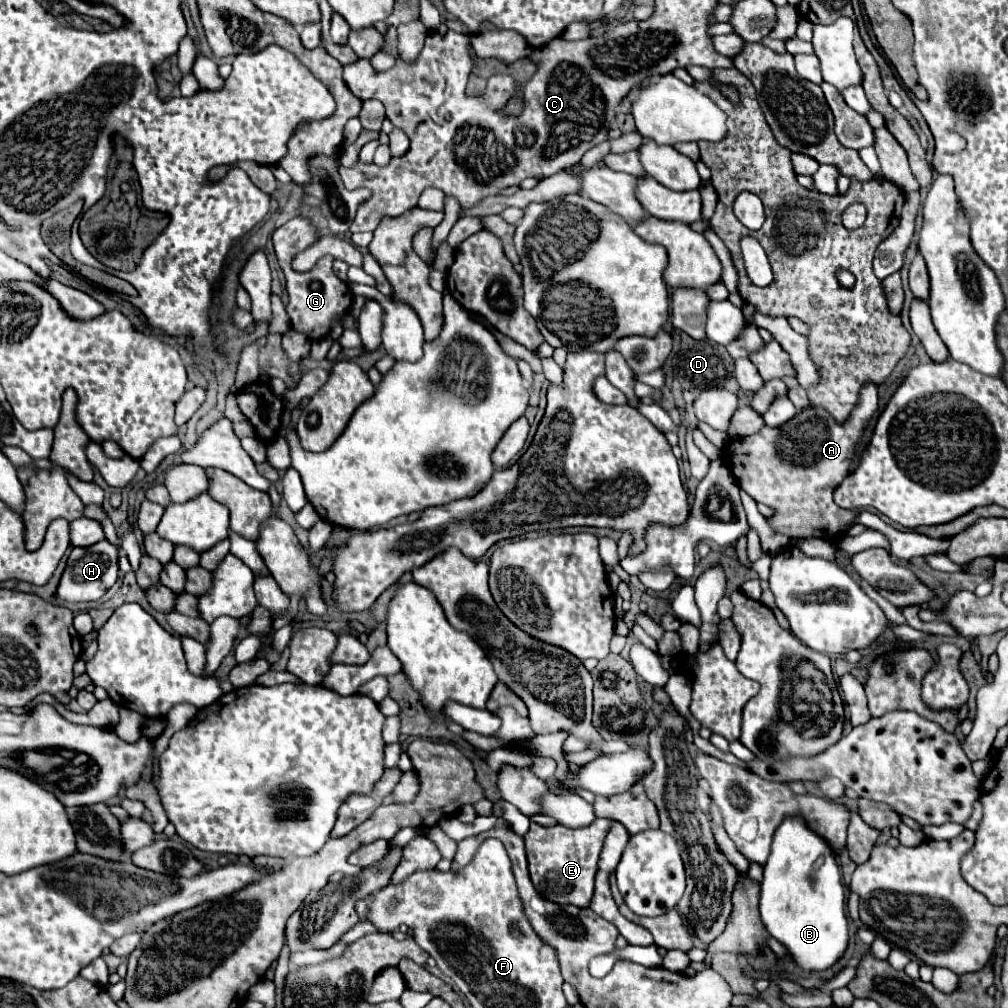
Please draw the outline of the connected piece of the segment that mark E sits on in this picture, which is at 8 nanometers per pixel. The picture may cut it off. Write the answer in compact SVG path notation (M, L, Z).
M595 819L589 827L581 829L569 829L563 825L543 827L539 823L531 823L523 839L527 849L527 861L531 867L529 873L535 889L553 903L573 903L577 907L587 907L593 893L593 879L597 871L599 853L605 835L613 823L613 819Z

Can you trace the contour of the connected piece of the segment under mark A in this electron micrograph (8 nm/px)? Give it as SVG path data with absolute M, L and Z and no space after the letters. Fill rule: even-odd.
M865 385L861 389L857 409L851 413L851 419L847 419L843 425L835 423L827 411L817 411L815 407L811 407L805 409L803 413L797 413L787 425L781 425L779 429L763 427L759 433L751 437L731 441L725 453L725 463L731 467L731 473L735 475L741 489L745 489L757 503L765 503L771 509L775 509L775 515L769 517L769 523L777 533L787 535L789 539L821 537L833 541L837 533L847 533L855 525L855 519L859 515L858 511L841 509L839 505L835 505L833 491L847 477L855 457L855 449L875 411L877 411L877 387Z

